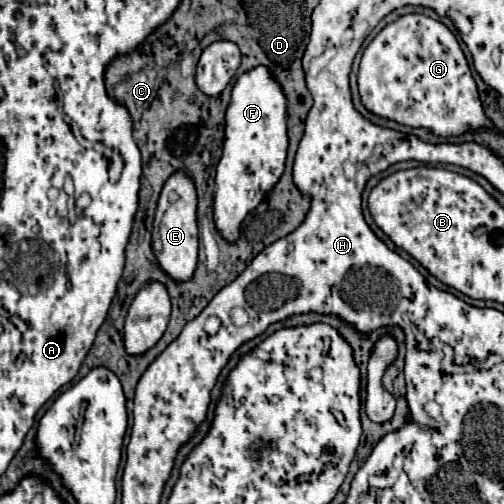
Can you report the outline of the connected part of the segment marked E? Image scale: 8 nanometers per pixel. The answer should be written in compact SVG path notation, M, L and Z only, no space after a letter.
M176 170L164 184L158 208L154 216L154 230L152 230L152 248L154 254L164 268L166 274L170 274L174 280L190 280L196 262L198 262L198 224L196 224L196 210L198 210L198 198L196 198L196 186L194 180L184 174L182 170Z

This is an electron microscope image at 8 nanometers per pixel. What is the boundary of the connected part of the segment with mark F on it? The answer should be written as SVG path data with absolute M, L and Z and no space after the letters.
M258 66L236 80L232 88L232 100L226 110L226 142L216 172L218 188L214 194L214 222L228 242L238 238L244 216L254 210L266 192L280 180L284 172L286 150L286 96L268 70Z

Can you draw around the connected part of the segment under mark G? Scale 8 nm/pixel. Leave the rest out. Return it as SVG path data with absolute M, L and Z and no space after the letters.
M422 14L400 16L370 42L360 60L358 88L362 102L370 112L412 128L428 128L438 136L458 136L464 134L468 126L474 130L492 126L492 122L484 114L476 82L458 40L442 22L426 18Z

